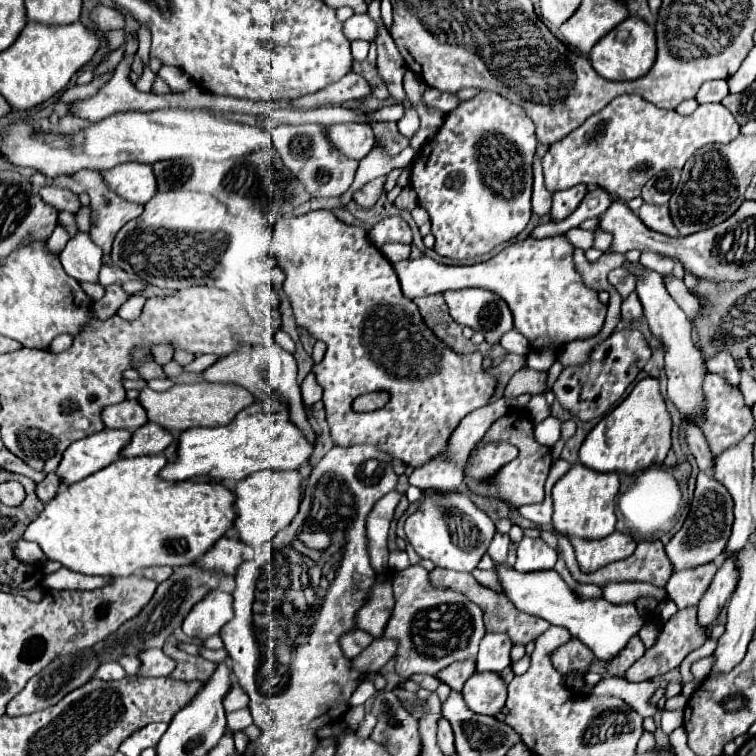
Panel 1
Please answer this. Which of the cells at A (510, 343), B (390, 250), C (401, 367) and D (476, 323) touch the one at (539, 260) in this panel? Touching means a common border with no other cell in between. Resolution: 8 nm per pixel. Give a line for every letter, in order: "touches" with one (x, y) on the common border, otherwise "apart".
A: touches (523, 336)
B: touches (401, 260)
C: touches (399, 284)
D: touches (491, 292)

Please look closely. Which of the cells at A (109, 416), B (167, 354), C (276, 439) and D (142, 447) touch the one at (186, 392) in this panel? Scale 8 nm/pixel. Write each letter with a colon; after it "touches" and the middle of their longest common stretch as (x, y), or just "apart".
A: touches (144, 409)
B: apart
C: touches (217, 426)
D: touches (162, 427)

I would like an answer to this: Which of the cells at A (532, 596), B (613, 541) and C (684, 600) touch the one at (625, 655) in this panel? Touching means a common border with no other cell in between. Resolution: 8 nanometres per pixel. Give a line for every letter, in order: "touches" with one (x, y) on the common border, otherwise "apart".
A: touches (622, 648)
B: apart
C: apart

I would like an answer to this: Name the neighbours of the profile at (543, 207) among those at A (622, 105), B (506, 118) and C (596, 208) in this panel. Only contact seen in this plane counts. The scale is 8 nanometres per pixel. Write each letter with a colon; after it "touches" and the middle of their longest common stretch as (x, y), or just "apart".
A: touches (543, 177)
B: touches (532, 185)
C: apart

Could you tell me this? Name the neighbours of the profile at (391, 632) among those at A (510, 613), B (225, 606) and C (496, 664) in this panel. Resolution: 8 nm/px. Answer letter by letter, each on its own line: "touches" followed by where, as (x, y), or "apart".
A: touches (461, 594)
B: apart
C: touches (478, 645)

